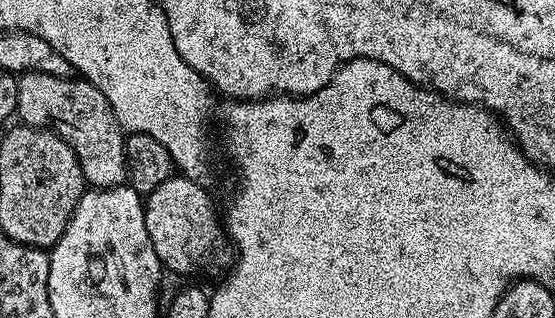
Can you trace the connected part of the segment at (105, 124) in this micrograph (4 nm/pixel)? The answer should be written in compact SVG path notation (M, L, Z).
M24 73L17 78L16 117L26 126L51 128L75 152L90 187L106 190L126 185L129 167L125 164L126 131L118 122L107 96L80 77L56 78Z

